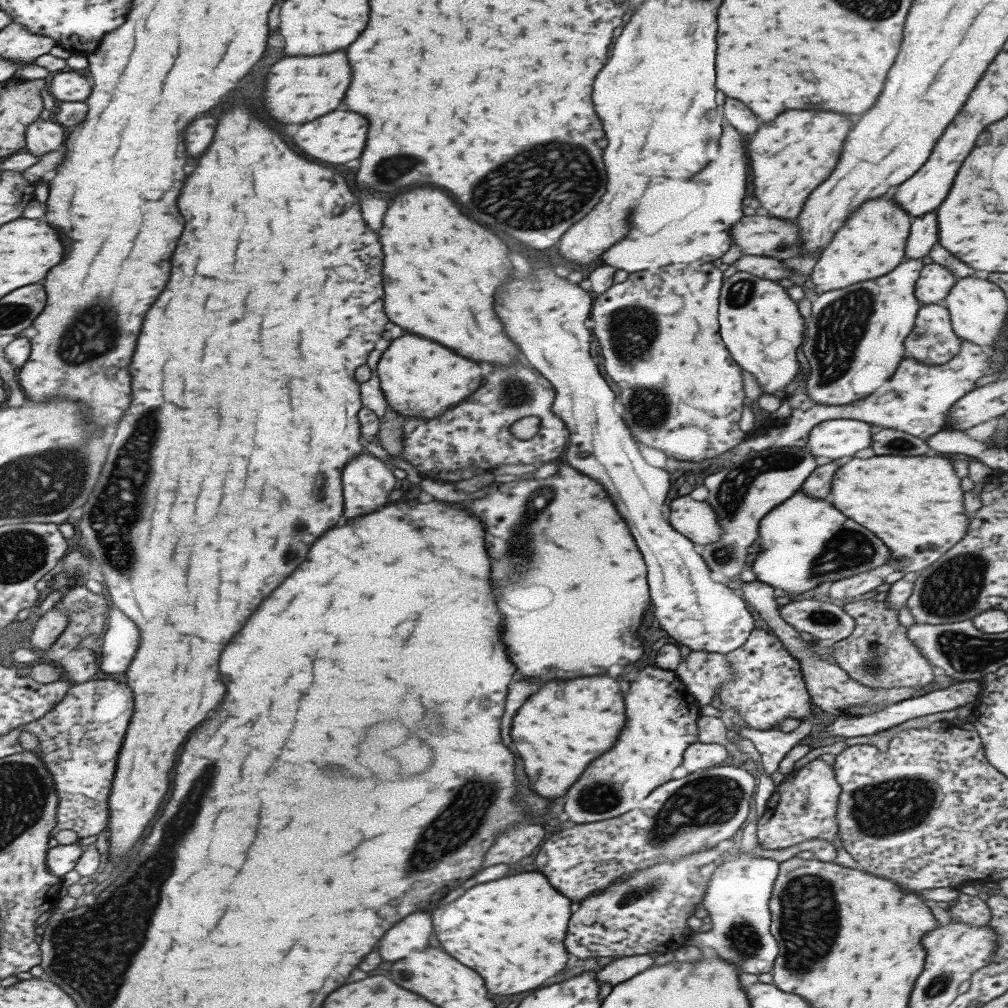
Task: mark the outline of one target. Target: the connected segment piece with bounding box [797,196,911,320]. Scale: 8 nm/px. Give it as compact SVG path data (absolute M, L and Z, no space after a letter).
M889 196L861 204L861 208L855 210L847 218L847 222L835 232L831 244L821 252L819 260L815 262L811 272L813 288L807 292L803 300L797 302L797 310L801 312L801 316L809 320L811 300L815 296L835 292L857 282L877 280L893 272L903 262L909 228L911 228L911 216L907 216L907 212L903 212Z

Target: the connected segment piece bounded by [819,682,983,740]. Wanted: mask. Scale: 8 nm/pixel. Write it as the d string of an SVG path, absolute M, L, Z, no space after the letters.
M951 682L949 688L943 688L943 690L935 690L935 692L929 692L925 696L917 696L917 698L911 698L911 700L903 700L903 702L897 702L897 704L891 704L883 710L879 710L877 714L871 714L871 716L861 716L861 718L849 718L849 716L837 716L833 724L829 724L823 732L819 732L821 736L819 738L829 738L831 734L835 736L843 736L845 740L847 738L859 738L859 736L869 736L869 734L877 734L881 730L889 730L893 726L899 726L907 720L913 720L913 718L919 718L919 716L927 716L927 714L935 714L935 712L947 712L947 710L955 710L955 708L961 708L965 704L975 704L977 702L977 696L981 694L983 686L979 682Z

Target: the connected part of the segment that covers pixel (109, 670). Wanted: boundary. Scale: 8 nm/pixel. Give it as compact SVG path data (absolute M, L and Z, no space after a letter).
M109 606L107 630L103 634L99 664L103 674L123 674L135 654L139 642L139 632L131 620L127 620L119 610Z

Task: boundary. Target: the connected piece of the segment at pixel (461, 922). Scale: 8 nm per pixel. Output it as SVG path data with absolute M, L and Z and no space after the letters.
M523 872L487 884L471 886L469 890L465 890L465 894L461 894L453 902L447 902L433 910L431 920L433 934L443 950L455 960L459 960L463 966L475 970L483 978L489 994L507 996L537 988L565 966L567 954L563 948L563 936L569 914L571 914L569 900L557 894L545 878L541 880L541 872Z

